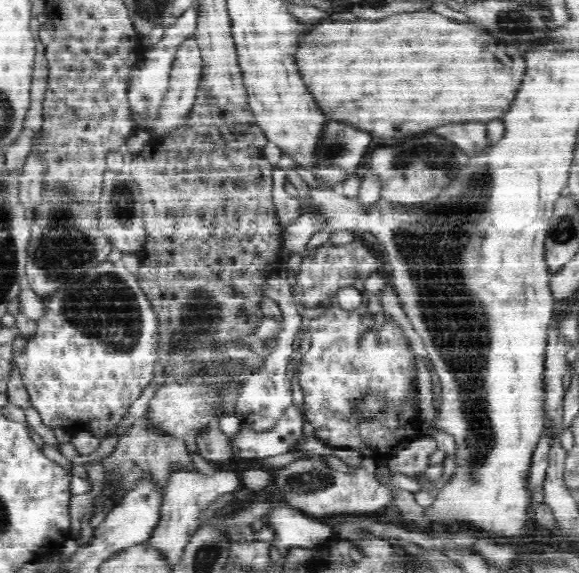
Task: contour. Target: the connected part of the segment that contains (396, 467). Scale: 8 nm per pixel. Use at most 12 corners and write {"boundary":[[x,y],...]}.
{"boundary":[[434,435],[415,439],[387,461],[391,470],[411,476],[420,491],[432,493],[437,481],[425,470],[439,452]]}

